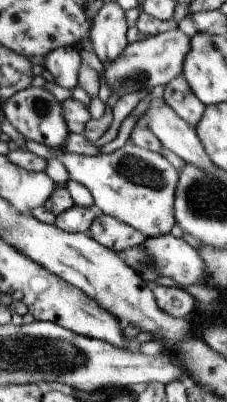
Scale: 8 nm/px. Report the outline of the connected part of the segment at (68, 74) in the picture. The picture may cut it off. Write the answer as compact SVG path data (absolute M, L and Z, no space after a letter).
M71 45L60 47L46 55L46 68L52 74L54 81L61 87L74 90L79 81L79 71L81 71L81 54L76 47Z

